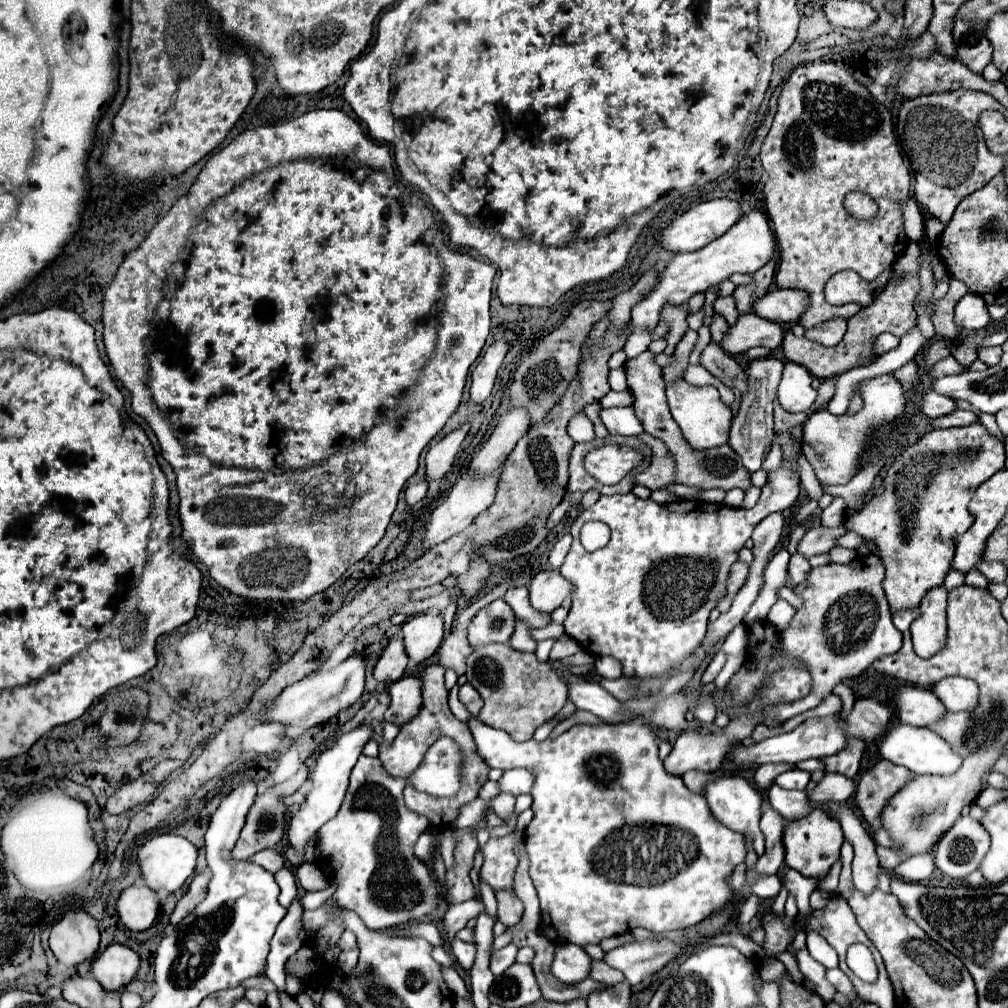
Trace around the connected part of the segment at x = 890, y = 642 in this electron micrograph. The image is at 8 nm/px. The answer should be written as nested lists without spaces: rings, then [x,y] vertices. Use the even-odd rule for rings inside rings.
[[[869,554],[859,556],[849,564],[825,564],[813,568],[807,580],[793,588],[795,594],[803,598],[803,606],[797,608],[791,626],[781,634],[781,644],[787,650],[787,656],[809,666],[813,690],[803,700],[773,708],[777,720],[785,722],[795,714],[815,708],[833,686],[859,678],[875,660],[901,648],[901,632],[891,622],[887,598],[881,588],[883,576],[883,562],[875,554]],[[827,568],[837,568],[837,584],[831,584],[831,572],[827,572]]]

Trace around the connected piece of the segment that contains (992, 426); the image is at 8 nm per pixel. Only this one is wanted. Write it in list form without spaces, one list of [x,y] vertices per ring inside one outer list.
[[[975,412],[975,414],[979,416],[979,422],[981,422],[991,434],[995,434],[997,438],[1003,440],[1003,434],[999,432],[999,428],[997,428],[997,424],[995,424],[995,416],[991,416],[991,414],[983,414],[983,412]]]

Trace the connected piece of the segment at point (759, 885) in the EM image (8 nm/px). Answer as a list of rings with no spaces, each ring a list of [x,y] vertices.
[[[761,876],[753,884],[753,894],[757,894],[759,898],[775,898],[779,894],[779,888],[781,882],[777,876]]]

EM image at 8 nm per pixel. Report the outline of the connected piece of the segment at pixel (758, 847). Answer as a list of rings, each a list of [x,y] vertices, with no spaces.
[[[717,776],[713,780],[709,780],[703,788],[703,796],[709,804],[711,814],[721,822],[727,824],[727,828],[735,830],[735,832],[749,832],[753,836],[753,846],[757,856],[763,856],[763,834],[759,830],[759,818],[761,818],[761,804],[763,798],[761,794],[743,778],[743,776]]]

